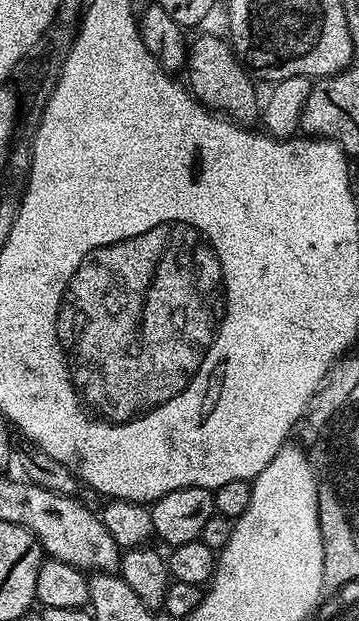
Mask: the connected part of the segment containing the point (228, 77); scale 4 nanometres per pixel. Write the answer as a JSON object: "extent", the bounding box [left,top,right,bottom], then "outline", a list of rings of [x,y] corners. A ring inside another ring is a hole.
{"extent":[184,36,260,126],"outline":[[[198,36],[189,41],[184,76],[194,97],[215,114],[243,126],[253,125],[260,116],[260,98],[254,89],[255,77],[235,54],[233,47],[218,36]]]}

